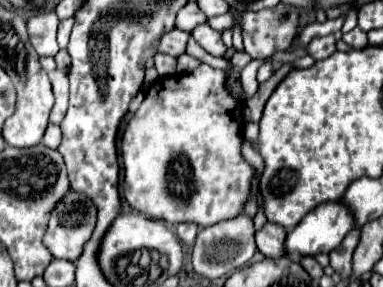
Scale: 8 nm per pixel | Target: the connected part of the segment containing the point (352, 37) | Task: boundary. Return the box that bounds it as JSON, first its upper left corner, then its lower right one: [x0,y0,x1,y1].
[342,28,366,48]

